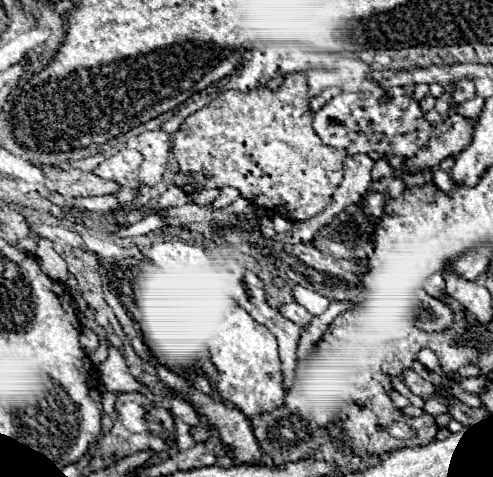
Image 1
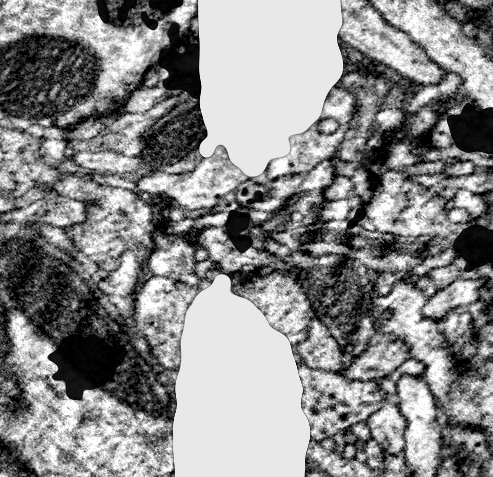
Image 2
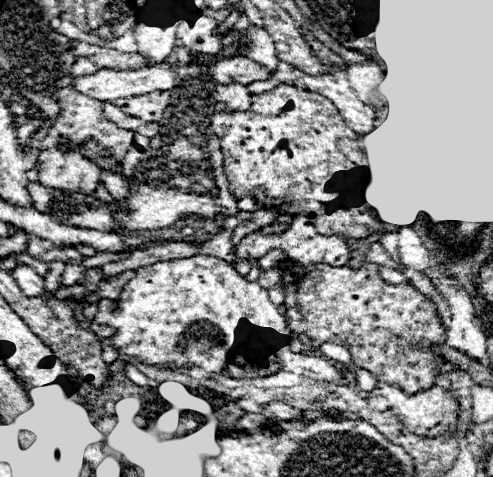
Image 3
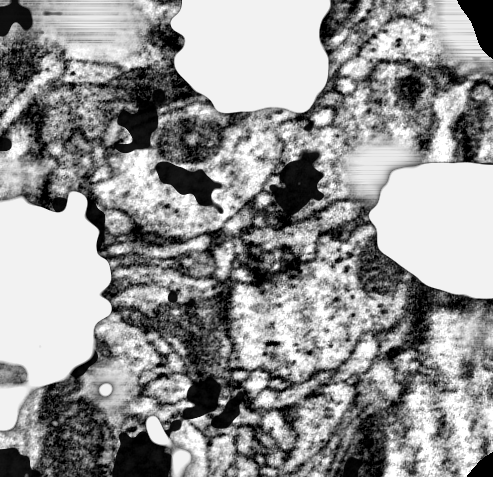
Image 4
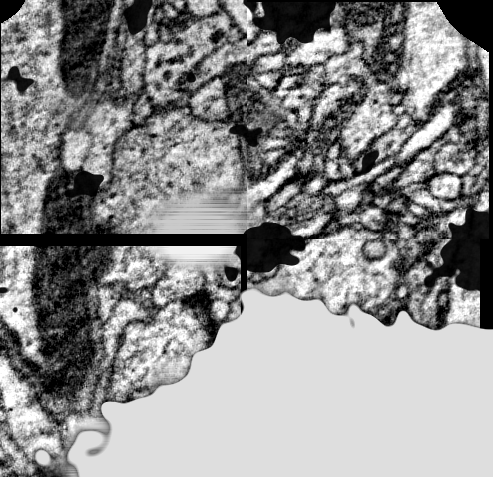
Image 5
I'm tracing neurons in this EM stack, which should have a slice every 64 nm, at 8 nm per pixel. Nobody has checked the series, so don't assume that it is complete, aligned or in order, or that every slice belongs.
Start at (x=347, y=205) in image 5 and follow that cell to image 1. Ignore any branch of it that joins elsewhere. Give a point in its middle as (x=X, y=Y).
(x=296, y=311)

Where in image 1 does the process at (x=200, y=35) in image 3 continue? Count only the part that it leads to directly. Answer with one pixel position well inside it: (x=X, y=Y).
(x=389, y=119)

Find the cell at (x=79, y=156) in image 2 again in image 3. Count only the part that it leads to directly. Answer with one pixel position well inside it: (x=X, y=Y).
(x=191, y=311)

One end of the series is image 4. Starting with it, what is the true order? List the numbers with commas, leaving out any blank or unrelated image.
4, 3, 5, 2, 1

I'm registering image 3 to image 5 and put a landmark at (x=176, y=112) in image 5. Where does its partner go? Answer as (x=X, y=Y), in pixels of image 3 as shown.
(x=263, y=95)

